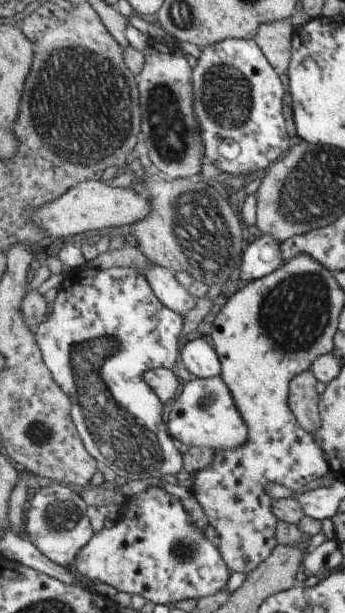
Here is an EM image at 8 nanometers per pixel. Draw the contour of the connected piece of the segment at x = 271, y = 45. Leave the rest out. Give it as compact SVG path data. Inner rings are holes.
M290 19L275 20L261 25L254 39L281 75L287 74L291 65L295 29Z

